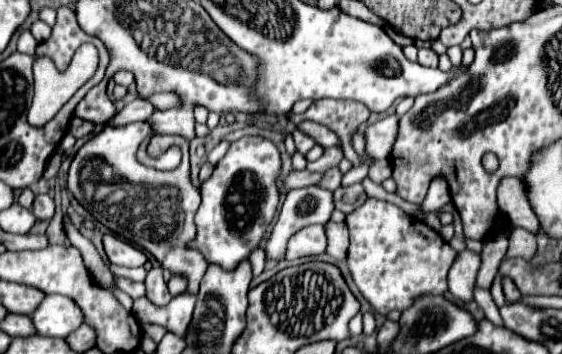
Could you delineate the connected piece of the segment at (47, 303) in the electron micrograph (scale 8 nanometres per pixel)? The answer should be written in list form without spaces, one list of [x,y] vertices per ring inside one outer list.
[[[60,294],[46,296],[30,318],[40,336],[54,338],[66,338],[66,334],[74,332],[82,324],[82,312],[76,302]]]

